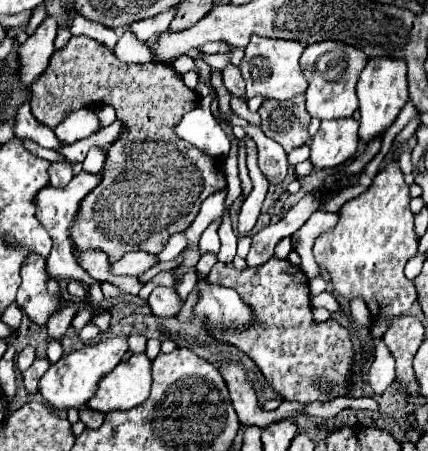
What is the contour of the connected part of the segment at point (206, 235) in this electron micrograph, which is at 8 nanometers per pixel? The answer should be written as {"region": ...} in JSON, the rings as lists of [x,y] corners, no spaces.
{"region":[[[212,222],[204,231],[200,238],[200,256],[206,252],[217,254],[220,249],[220,239],[218,236],[220,222]]]}

